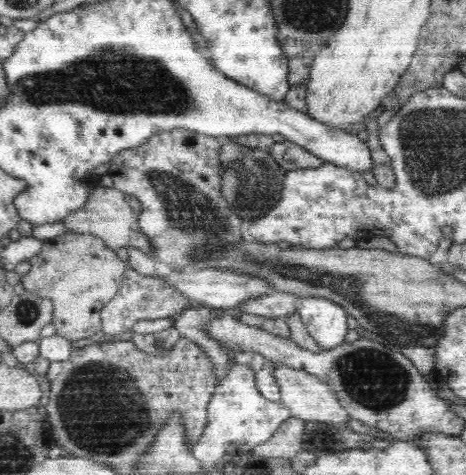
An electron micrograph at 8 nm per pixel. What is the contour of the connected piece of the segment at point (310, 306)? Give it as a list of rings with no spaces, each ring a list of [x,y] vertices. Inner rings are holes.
[[[304,297],[298,310],[299,318],[309,334],[324,350],[344,343],[348,313],[338,303],[326,297]]]

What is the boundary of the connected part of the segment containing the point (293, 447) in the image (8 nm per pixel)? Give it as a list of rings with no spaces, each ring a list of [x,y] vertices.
[[[291,417],[281,427],[277,428],[272,438],[255,446],[250,453],[258,456],[270,456],[270,458],[290,458],[304,450],[302,448],[302,436],[306,421]]]

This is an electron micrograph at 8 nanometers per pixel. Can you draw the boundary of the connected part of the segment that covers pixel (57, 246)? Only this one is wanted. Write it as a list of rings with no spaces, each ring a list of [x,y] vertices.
[[[63,233],[46,239],[42,250],[29,259],[31,269],[21,277],[24,290],[53,302],[55,334],[74,341],[100,332],[101,308],[122,284],[126,263],[97,236]]]

